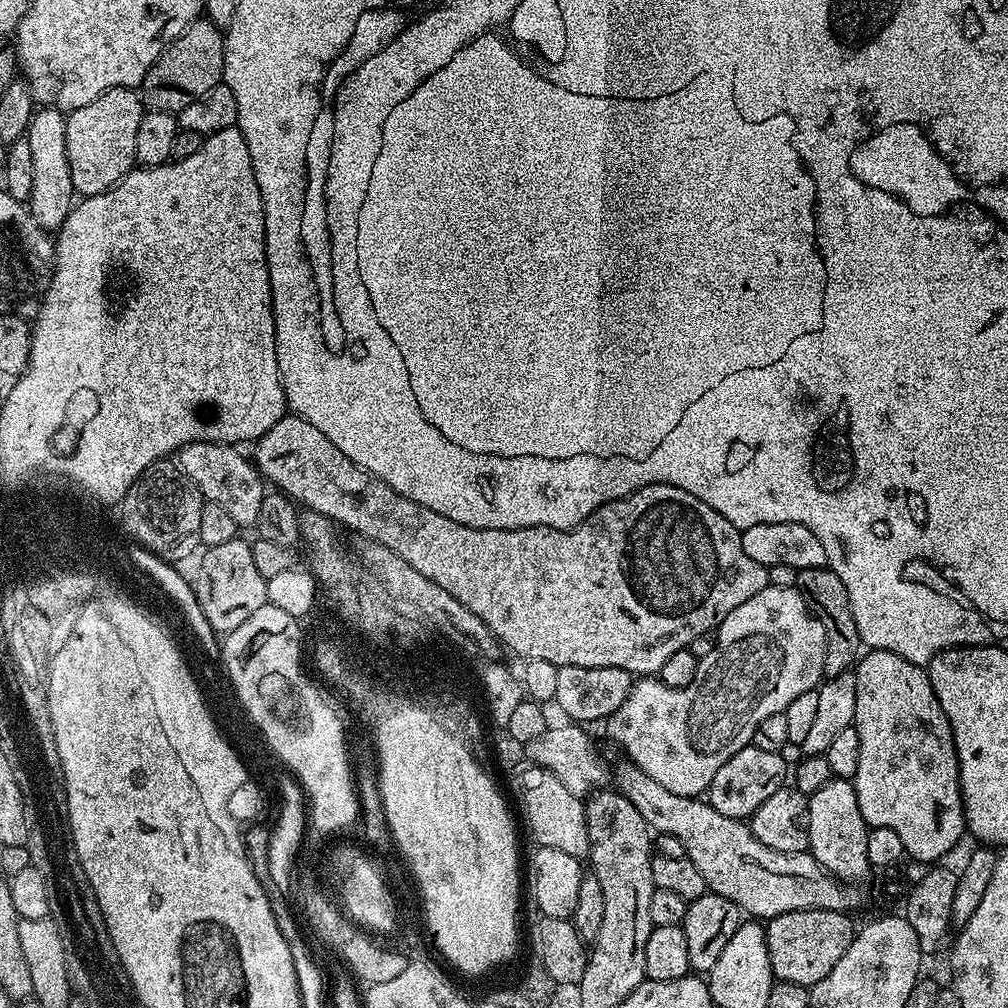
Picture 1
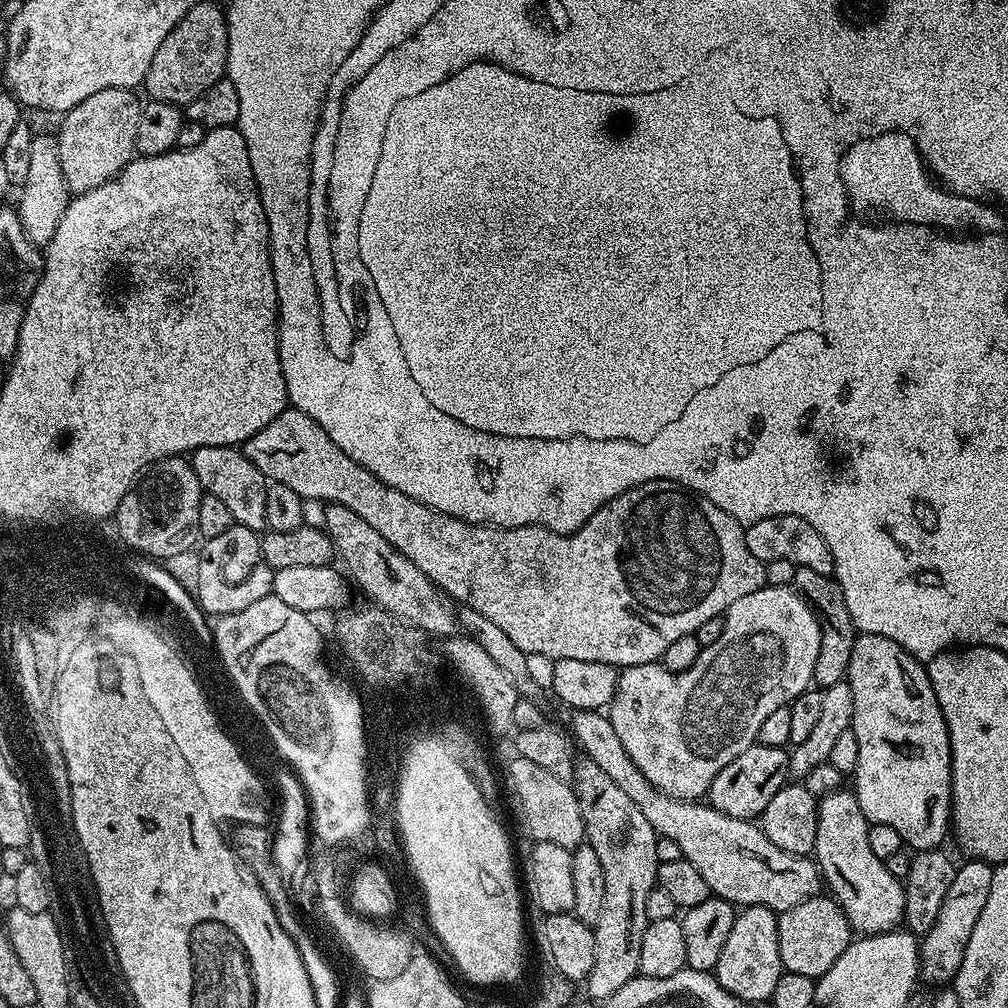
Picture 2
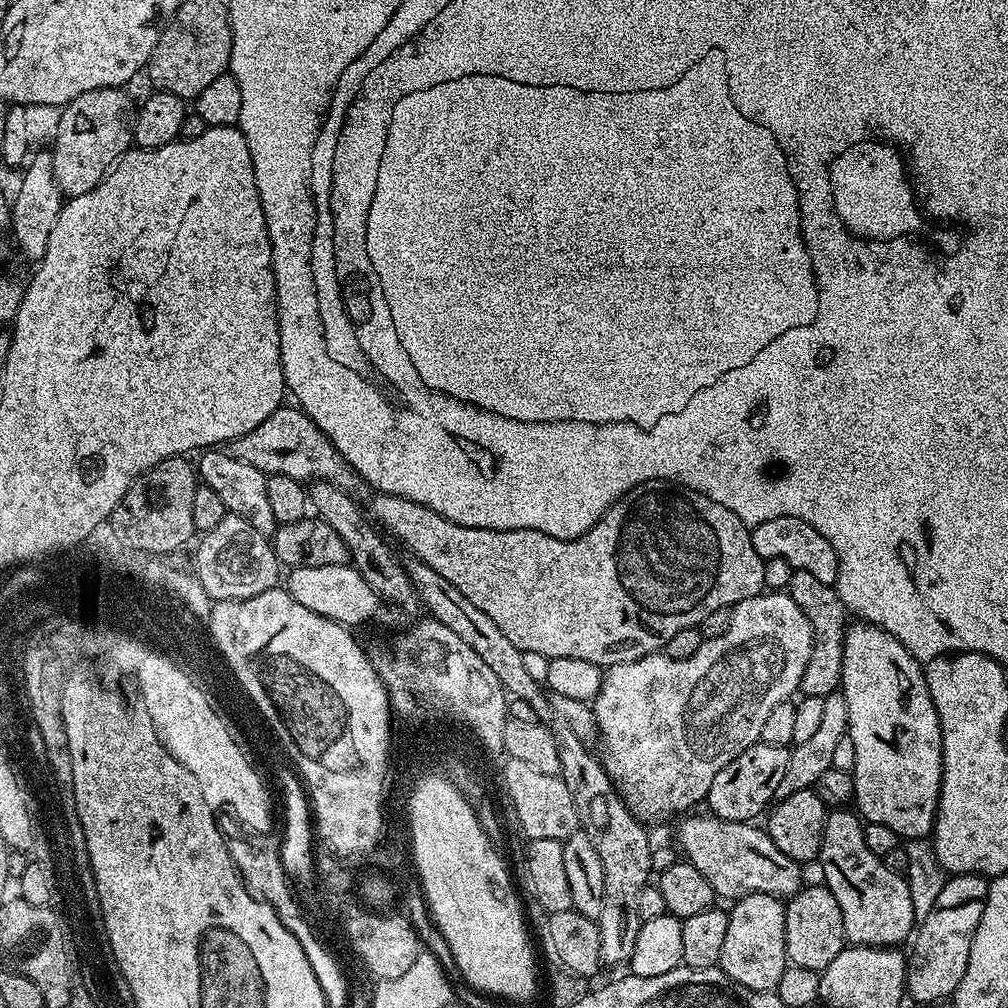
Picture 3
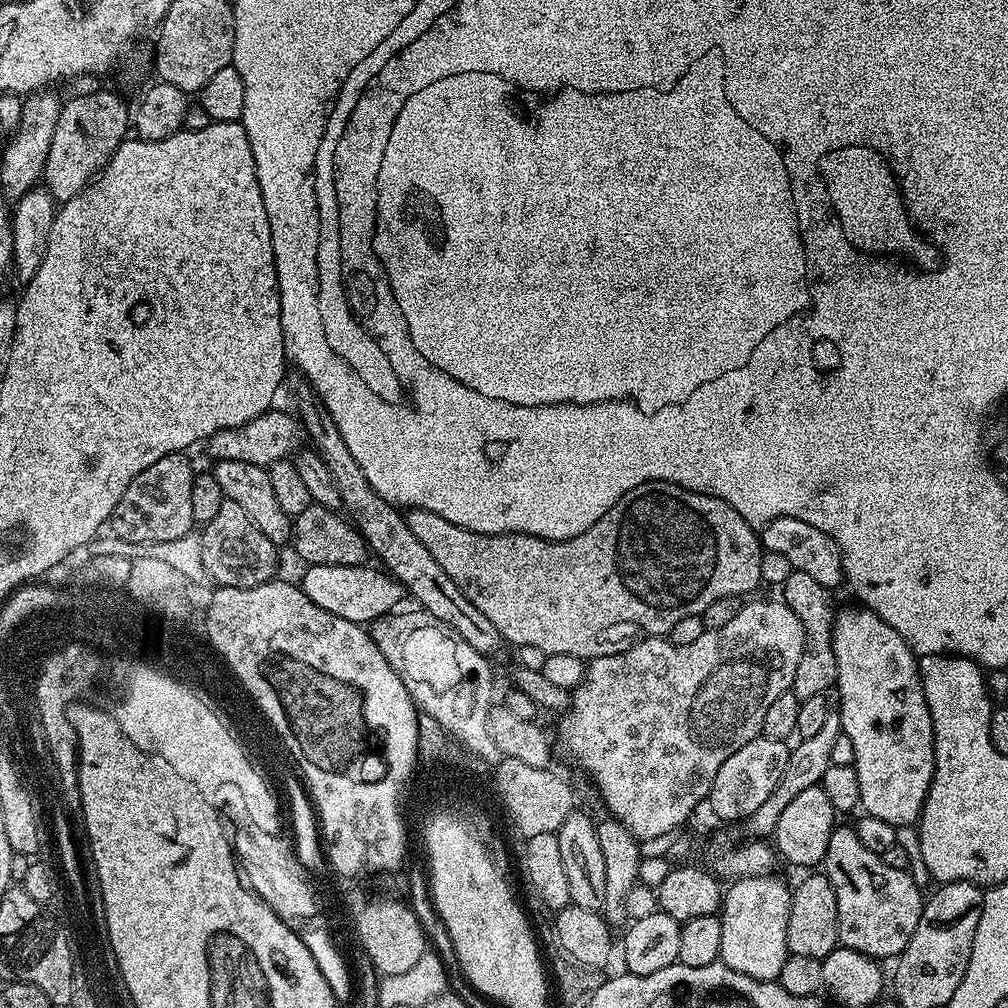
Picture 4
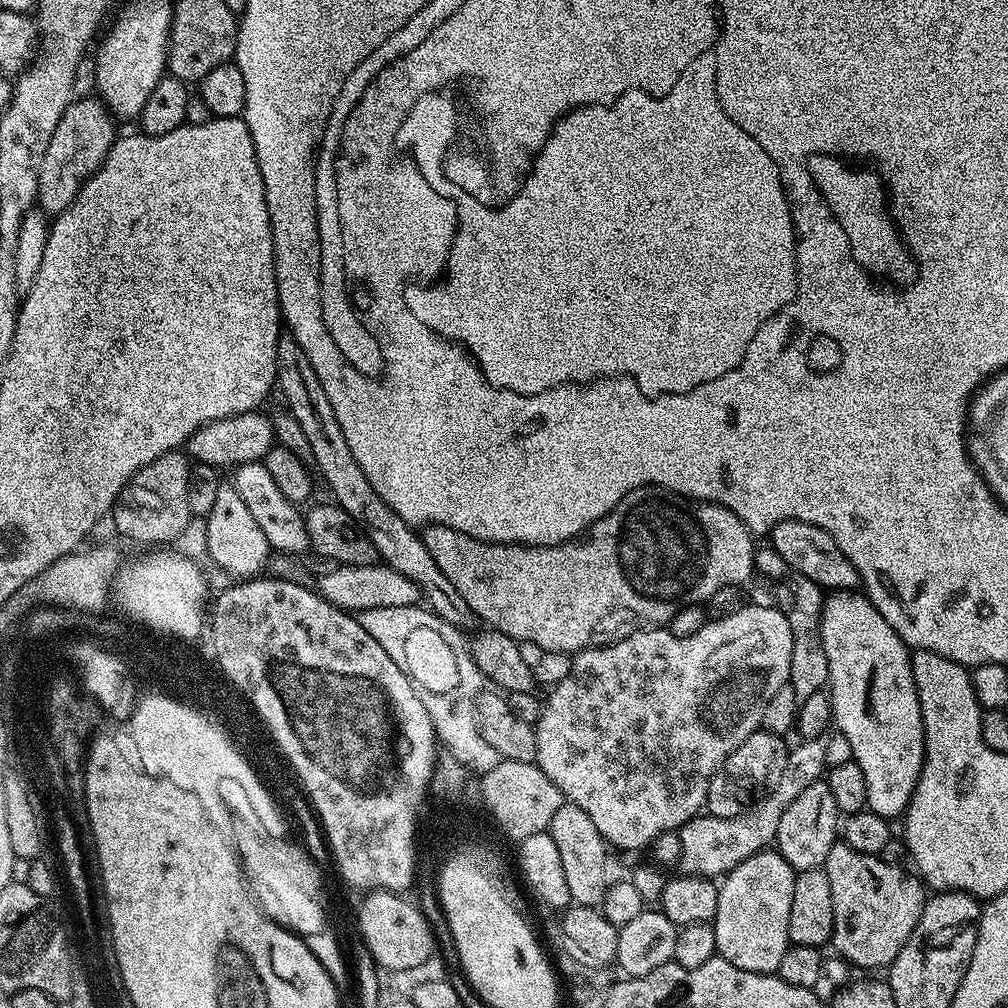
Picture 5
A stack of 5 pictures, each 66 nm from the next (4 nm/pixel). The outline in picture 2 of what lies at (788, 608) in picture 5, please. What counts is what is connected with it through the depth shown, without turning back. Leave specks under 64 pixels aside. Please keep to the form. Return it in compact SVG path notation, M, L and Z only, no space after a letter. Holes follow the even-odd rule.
M797 568L792 579L795 591L812 608L816 620L820 623L820 645L818 646L818 662L814 666L812 684L823 690L834 686L834 682L845 679L850 666L850 650L854 650L854 642L858 635L854 622L850 618L850 610L846 610L846 598L842 598L840 583L832 576L817 574L809 568Z

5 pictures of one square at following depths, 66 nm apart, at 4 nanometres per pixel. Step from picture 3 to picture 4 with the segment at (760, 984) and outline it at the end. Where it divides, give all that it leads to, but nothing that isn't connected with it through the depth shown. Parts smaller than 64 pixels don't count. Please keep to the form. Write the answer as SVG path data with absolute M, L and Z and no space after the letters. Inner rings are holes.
M776 874L747 876L731 881L723 893L718 913L722 922L719 963L755 980L779 981L782 966L790 955L786 922L790 922L791 901L792 888L784 885Z

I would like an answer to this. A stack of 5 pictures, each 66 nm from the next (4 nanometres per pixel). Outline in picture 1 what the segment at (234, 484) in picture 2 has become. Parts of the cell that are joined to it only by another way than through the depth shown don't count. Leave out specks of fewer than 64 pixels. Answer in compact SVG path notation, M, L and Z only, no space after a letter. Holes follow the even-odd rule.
M194 442L180 449L178 453L178 467L183 472L184 477L200 491L205 501L224 507L230 513L230 518L234 518L237 526L244 526L244 524L255 525L260 518L262 498L266 491L266 481L260 475L255 463L249 457L247 460L240 451L239 447L230 444Z

